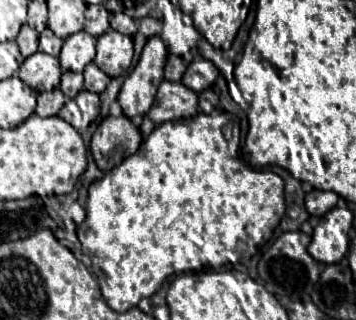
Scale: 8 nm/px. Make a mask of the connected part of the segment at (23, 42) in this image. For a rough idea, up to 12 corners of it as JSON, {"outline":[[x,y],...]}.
{"outline":[[25,24],[17,36],[21,54],[37,52],[39,34]]}

